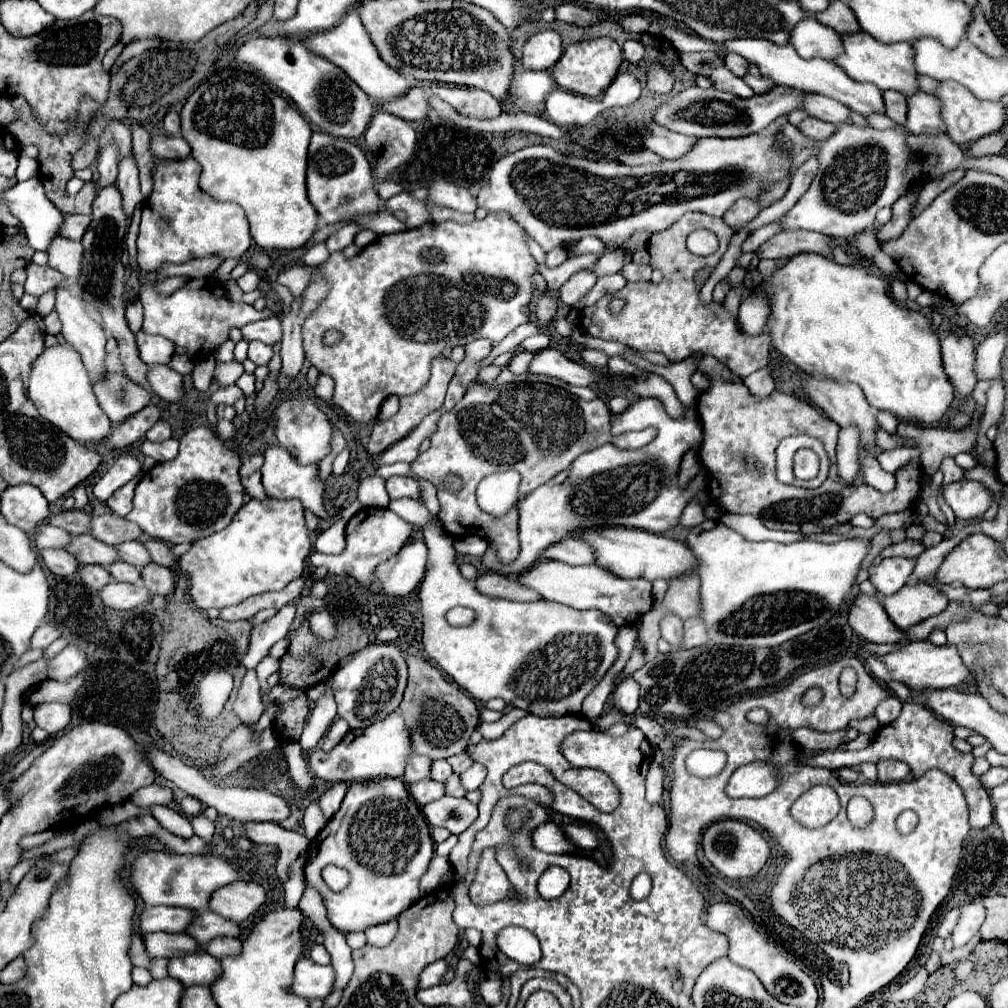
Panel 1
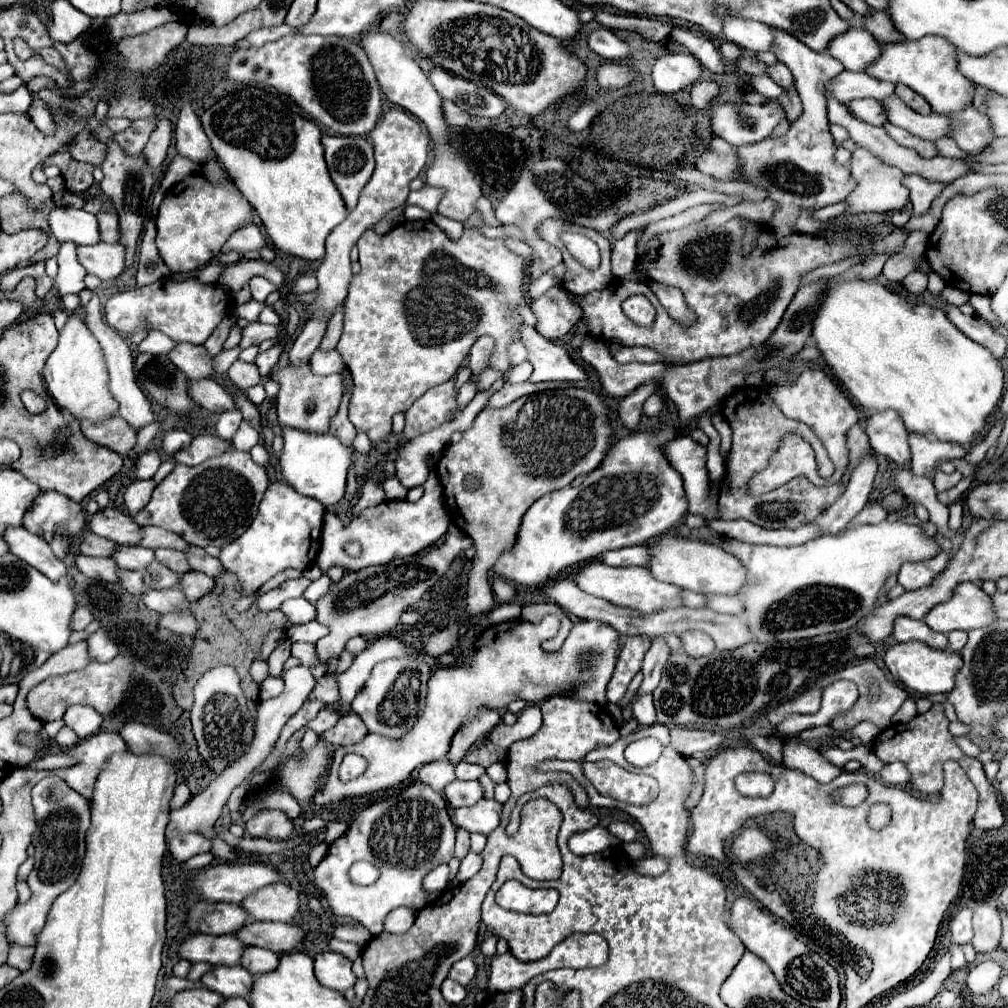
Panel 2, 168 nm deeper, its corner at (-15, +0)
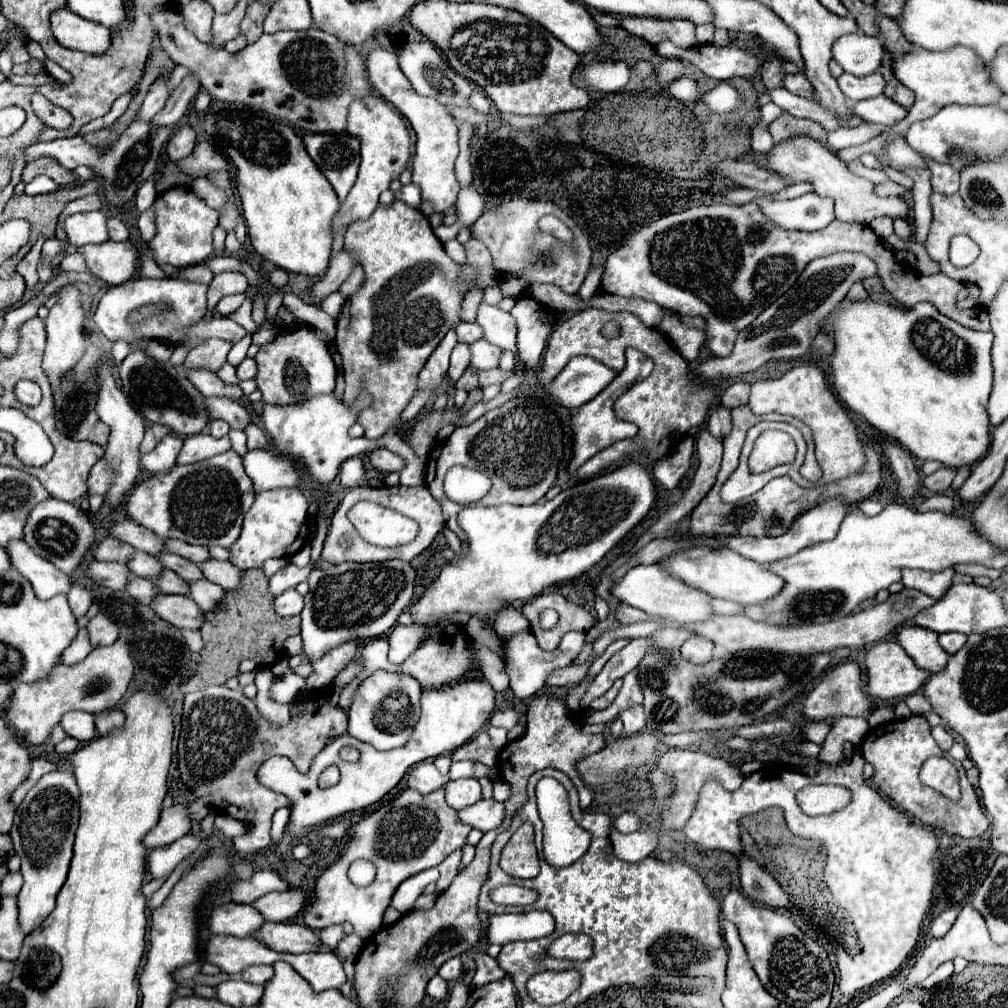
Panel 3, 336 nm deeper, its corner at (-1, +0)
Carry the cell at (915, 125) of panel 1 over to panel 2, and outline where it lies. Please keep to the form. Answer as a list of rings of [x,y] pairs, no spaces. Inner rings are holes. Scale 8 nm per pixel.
[[[967,106],[963,112],[953,112],[949,114],[949,118],[953,120],[953,140],[967,154],[975,156],[995,140],[991,122],[973,106]]]

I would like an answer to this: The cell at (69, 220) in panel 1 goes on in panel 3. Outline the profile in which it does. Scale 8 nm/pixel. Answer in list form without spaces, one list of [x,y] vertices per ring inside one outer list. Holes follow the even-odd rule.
[[[109,218],[107,230],[109,230],[109,240],[127,240],[129,238],[129,232],[119,218]]]

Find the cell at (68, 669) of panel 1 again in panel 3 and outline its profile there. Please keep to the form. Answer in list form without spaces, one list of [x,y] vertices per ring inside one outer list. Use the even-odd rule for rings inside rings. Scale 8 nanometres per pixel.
[[[97,614],[95,618],[91,618],[89,624],[87,624],[87,630],[89,630],[89,640],[91,640],[93,648],[109,646],[119,636],[117,626],[105,614]]]

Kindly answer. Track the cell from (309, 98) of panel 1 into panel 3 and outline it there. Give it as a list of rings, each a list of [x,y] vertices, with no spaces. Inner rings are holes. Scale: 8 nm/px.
[[[165,4],[165,8],[153,12],[151,20],[169,58],[175,64],[195,70],[201,86],[213,98],[251,106],[307,132],[345,132],[347,110],[353,102],[353,94],[351,80],[345,72],[347,44],[339,38],[315,28],[261,34],[257,42],[231,54],[223,48],[209,48],[209,44],[201,44],[191,32],[187,32],[183,16],[173,4]]]

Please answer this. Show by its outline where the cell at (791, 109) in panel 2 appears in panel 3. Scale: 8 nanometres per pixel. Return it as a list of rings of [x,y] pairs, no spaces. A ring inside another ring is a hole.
[[[783,112],[771,126],[769,126],[771,134],[773,134],[773,140],[775,142],[781,142],[793,134],[809,134],[817,140],[821,140],[825,144],[825,136],[827,132],[817,124],[817,122],[811,122],[811,120],[803,120],[803,118],[795,118],[791,116],[789,112]]]

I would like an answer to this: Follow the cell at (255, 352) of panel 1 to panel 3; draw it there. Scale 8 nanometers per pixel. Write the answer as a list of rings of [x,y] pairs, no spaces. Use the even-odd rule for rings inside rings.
[[[245,358],[239,366],[237,366],[237,376],[239,380],[249,380],[249,378],[255,378],[257,374],[257,362],[253,358]]]

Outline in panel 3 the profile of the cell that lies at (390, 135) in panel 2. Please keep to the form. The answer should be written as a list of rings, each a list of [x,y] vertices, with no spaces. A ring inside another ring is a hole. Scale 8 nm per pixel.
[[[349,46],[347,48],[347,74],[351,78],[351,88],[355,94],[355,100],[349,106],[349,116],[347,116],[347,132],[361,142],[361,166],[359,166],[359,176],[347,196],[347,200],[341,204],[337,216],[333,218],[331,234],[335,236],[341,228],[351,226],[357,220],[367,220],[377,204],[381,192],[389,188],[389,184],[401,176],[401,172],[407,168],[407,162],[411,158],[411,138],[407,132],[407,124],[403,116],[395,112],[393,106],[389,106],[387,100],[381,96],[371,96],[371,88],[367,82],[365,74],[365,64],[361,60],[361,54]]]

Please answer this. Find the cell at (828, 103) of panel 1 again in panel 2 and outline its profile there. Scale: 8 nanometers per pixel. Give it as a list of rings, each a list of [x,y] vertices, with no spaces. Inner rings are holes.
[[[865,98],[865,100],[851,100],[847,102],[849,110],[863,122],[873,124],[873,126],[883,126],[887,122],[887,116],[883,116],[883,104],[879,104],[879,100],[873,98]]]

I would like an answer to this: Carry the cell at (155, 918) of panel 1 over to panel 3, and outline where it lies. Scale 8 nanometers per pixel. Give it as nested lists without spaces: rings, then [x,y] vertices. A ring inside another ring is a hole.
[[[229,902],[211,910],[207,928],[211,930],[211,934],[231,934],[245,938],[255,934],[255,930],[261,928],[263,922],[263,916],[255,908],[247,904]]]

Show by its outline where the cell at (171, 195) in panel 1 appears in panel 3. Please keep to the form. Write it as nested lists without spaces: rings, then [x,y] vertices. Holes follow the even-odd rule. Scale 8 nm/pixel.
[[[173,186],[161,192],[153,204],[157,232],[149,242],[149,248],[157,264],[171,264],[175,268],[187,268],[205,262],[213,248],[211,236],[219,220],[219,212],[209,208],[189,186]]]

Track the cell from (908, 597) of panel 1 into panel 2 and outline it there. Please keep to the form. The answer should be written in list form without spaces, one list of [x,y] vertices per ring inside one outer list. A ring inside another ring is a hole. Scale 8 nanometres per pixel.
[[[963,582],[957,586],[953,598],[935,606],[925,618],[925,624],[935,632],[949,634],[953,630],[985,628],[997,620],[991,596],[983,592],[975,582]]]

